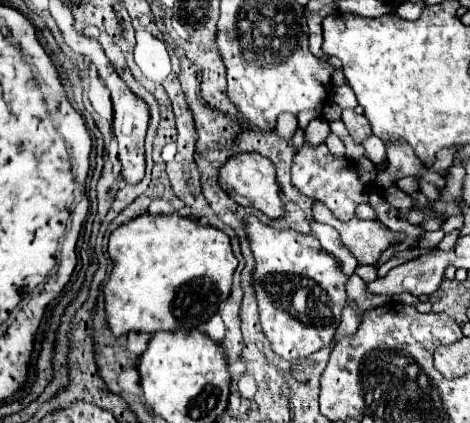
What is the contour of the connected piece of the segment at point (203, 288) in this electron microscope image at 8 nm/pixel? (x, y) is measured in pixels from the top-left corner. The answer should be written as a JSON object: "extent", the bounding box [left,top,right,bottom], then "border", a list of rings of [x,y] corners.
{"extent":[104,215,238,337],"border":[[[140,215],[136,219],[132,219],[130,223],[126,225],[120,225],[116,231],[112,231],[110,235],[110,243],[108,243],[108,255],[114,263],[114,269],[110,273],[110,279],[108,283],[104,285],[104,305],[106,305],[106,321],[108,321],[108,327],[112,331],[114,337],[120,337],[120,335],[128,335],[132,331],[136,333],[156,333],[156,331],[190,331],[190,329],[198,329],[200,325],[204,325],[216,311],[218,311],[218,305],[230,295],[230,285],[232,285],[232,273],[238,265],[234,253],[232,253],[232,247],[230,247],[230,239],[226,233],[222,233],[220,229],[216,227],[210,227],[210,225],[200,225],[196,221],[190,221],[186,217],[180,217],[180,215]]]}

